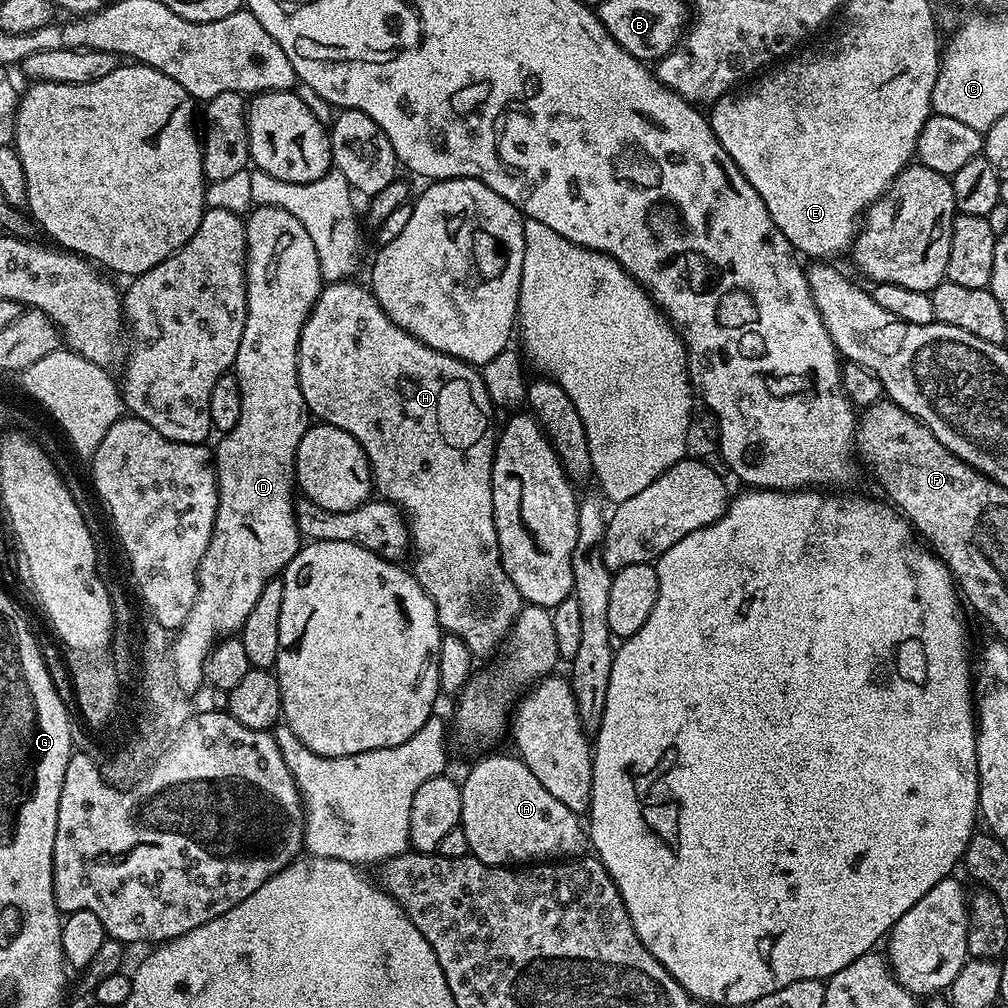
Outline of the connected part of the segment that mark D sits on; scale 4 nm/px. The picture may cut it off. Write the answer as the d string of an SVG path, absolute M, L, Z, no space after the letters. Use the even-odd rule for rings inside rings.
M256 206L251 210L253 212L247 213L244 226L246 230L246 246L248 247L248 258L244 262L246 266L246 294L248 295L248 301L246 302L246 330L242 330L242 342L238 346L238 354L234 365L234 375L242 394L242 414L238 414L238 426L234 426L234 430L221 435L219 437L220 445L215 445L214 448L216 485L220 493L218 494L218 510L214 518L210 546L206 546L206 554L202 556L202 562L198 570L198 582L200 583L198 586L198 598L195 599L194 606L191 607L186 622L175 633L174 639L171 641L171 658L172 664L176 667L176 682L180 686L180 691L185 694L192 694L192 691L198 689L200 684L203 685L206 674L204 665L212 648L215 647L215 644L220 639L229 637L239 631L247 615L254 610L254 605L258 602L258 597L261 596L262 590L266 590L266 582L277 579L283 573L285 566L296 557L297 552L302 547L302 537L296 526L296 506L294 495L292 496L292 488L294 492L298 442L302 442L302 434L306 434L309 430L310 413L304 404L302 390L298 386L298 342L300 341L304 323L308 315L312 313L316 299L320 296L322 281L318 270L318 253L314 250L314 242L310 242L310 234L306 234L305 228L302 227L302 222L298 222L298 218L294 218L294 214L286 214L286 210L267 206Z

